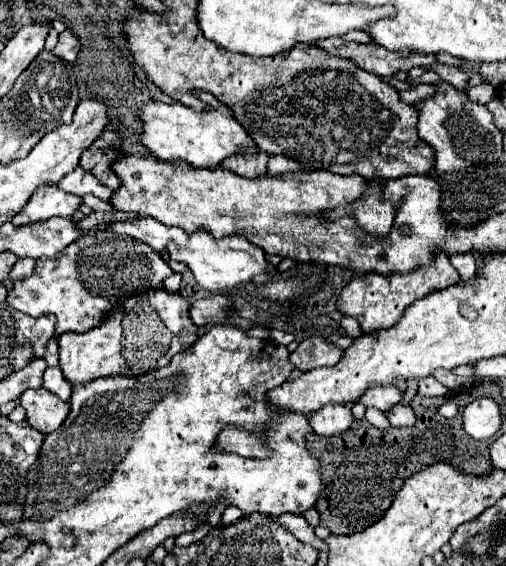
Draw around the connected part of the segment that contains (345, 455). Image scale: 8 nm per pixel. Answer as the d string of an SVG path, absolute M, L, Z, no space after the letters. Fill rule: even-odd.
M476 387L468 393L458 393L458 415L454 419L444 419L438 415L438 405L444 403L444 397L422 397L416 395L410 407L416 413L416 423L412 427L392 427L390 431L380 431L368 421L356 421L350 431L326 439L320 435L310 435L314 455L324 465L324 479L322 479L322 497L318 499L316 511L320 513L320 525L328 527L334 535L350 535L366 529L394 501L402 481L416 473L418 469L434 463L434 461L450 461L462 469L470 469L472 473L482 473L490 469L490 441L476 441L466 435L462 427L462 411L466 403L476 397L482 397L486 387ZM332 443L334 451L326 453L324 445Z

